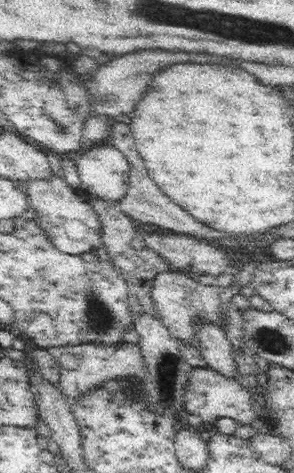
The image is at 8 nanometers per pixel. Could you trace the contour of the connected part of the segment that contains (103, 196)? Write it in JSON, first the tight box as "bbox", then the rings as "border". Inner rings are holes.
{"bbox":[74,143,130,203],"border":[[[112,143],[78,154],[74,164],[81,181],[78,191],[85,193],[90,201],[115,203],[127,194],[130,182],[129,163]]]}

